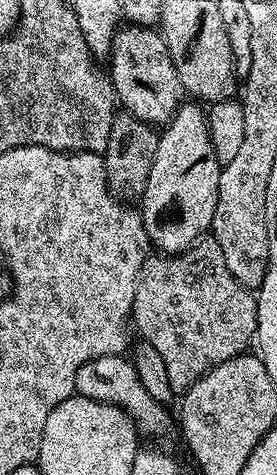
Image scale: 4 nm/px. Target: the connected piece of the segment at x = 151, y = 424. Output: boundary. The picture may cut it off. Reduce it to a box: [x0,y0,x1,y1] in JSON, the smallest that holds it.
[74,355,172,434]

